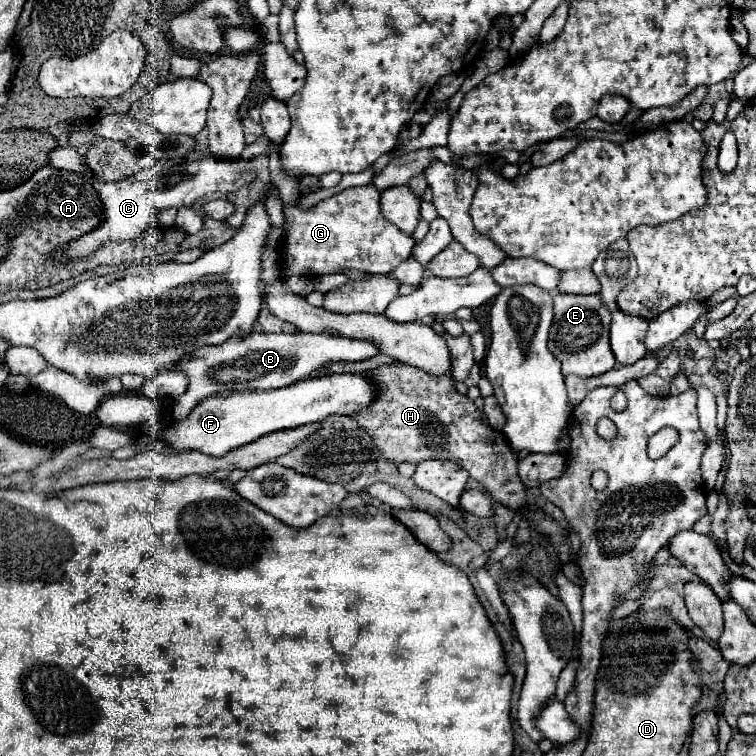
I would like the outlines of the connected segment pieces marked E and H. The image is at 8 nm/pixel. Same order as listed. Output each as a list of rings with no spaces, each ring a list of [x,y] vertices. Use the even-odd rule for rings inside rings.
[[[553,295],[555,301],[555,319],[551,325],[549,349],[561,351],[563,375],[579,375],[579,377],[595,377],[613,369],[615,357],[609,347],[609,323],[611,313],[601,303],[599,295]],[[561,337],[577,337],[577,351],[565,351]]]
[[[405,363],[383,365],[363,375],[373,383],[377,395],[365,411],[353,413],[351,419],[357,419],[369,433],[373,445],[385,459],[391,463],[447,459],[469,471],[469,475],[501,505],[515,511],[527,503],[525,485],[517,475],[517,461],[509,443],[505,443],[505,435],[483,421],[475,403],[455,389],[451,375],[429,375]]]

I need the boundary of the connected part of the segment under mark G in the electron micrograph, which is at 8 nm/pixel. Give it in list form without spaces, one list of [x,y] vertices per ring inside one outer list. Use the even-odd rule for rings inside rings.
[[[369,183],[365,187],[349,187],[321,203],[317,203],[309,211],[299,211],[295,205],[285,207],[285,221],[289,225],[287,243],[281,251],[281,275],[303,275],[303,271],[309,269],[309,275],[325,275],[335,273],[339,269],[359,269],[363,273],[391,273],[407,255],[411,253],[415,241],[413,237],[401,233],[393,223],[389,223],[379,209],[379,197],[381,193]]]

